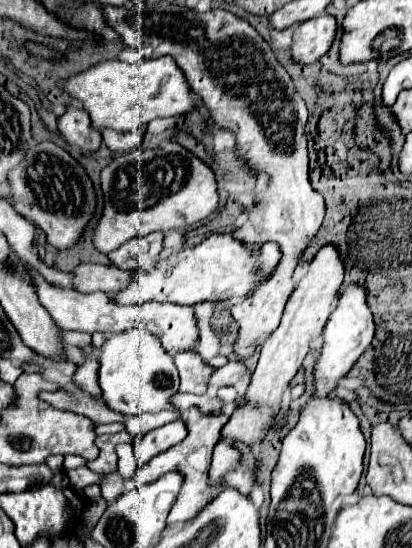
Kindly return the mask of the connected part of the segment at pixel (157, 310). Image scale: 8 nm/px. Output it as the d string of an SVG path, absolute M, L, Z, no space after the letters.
M31 272L33 284L37 286L37 294L41 304L49 310L51 318L63 328L63 330L79 330L79 332L109 332L109 334L119 334L129 328L141 328L151 332L153 336L159 338L161 346L167 352L181 352L189 350L193 342L199 338L199 328L197 320L193 314L193 306L179 306L179 304L159 304L159 302L145 302L145 304L135 304L135 306L123 306L113 302L113 298L105 292L91 292L91 294L81 294L77 290L61 290L55 288L53 284L45 282L41 274Z

